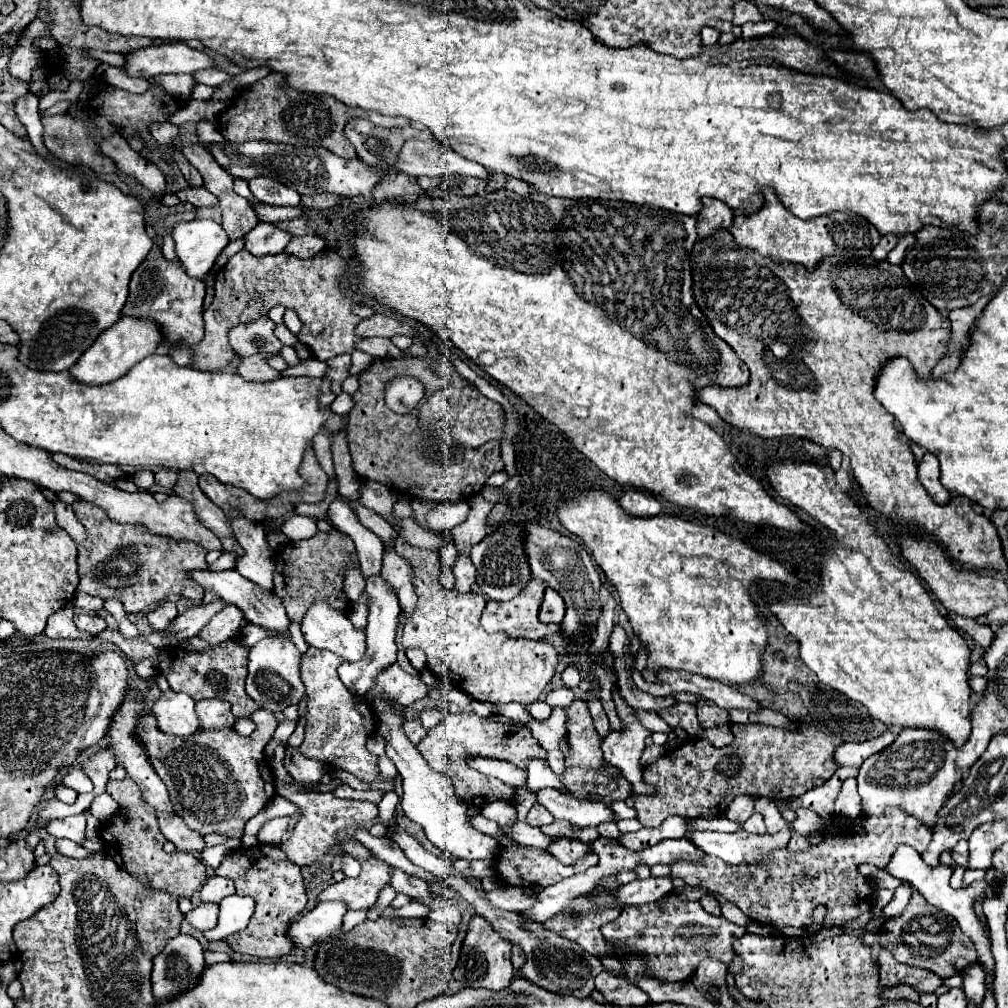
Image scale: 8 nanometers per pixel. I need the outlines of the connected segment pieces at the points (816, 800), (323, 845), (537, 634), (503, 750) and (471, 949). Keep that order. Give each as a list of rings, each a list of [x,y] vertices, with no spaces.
[[[839,767],[835,771],[835,775],[821,787],[815,787],[811,791],[807,791],[801,797],[797,799],[791,799],[791,801],[785,801],[785,803],[779,803],[779,807],[787,807],[787,809],[799,809],[799,807],[807,807],[807,809],[815,809],[817,815],[821,817],[827,817],[833,813],[833,803],[839,795],[839,789],[841,789],[841,783],[847,779],[847,777],[857,777],[859,769],[855,767]]]
[[[283,789],[279,791],[281,797],[289,799],[291,803],[301,807],[301,819],[293,829],[293,835],[287,843],[281,843],[283,851],[287,853],[289,861],[293,861],[299,867],[313,865],[313,863],[325,863],[327,853],[331,847],[337,847],[335,833],[343,827],[357,827],[367,821],[373,821],[377,817],[377,807],[373,803],[365,801],[349,801],[349,799],[337,799],[333,793],[317,793],[317,791],[305,791],[305,789]]]
[[[533,577],[531,581],[527,581],[527,587],[523,587],[523,591],[515,599],[507,603],[489,601],[481,615],[483,629],[489,633],[505,633],[505,635],[515,635],[515,637],[525,637],[525,639],[547,639],[547,637],[559,635],[559,625],[545,625],[537,617],[541,601],[543,601],[543,591],[545,591],[545,583]]]
[[[475,713],[449,715],[445,721],[429,729],[425,739],[421,739],[421,743],[417,745],[417,749],[437,773],[443,773],[451,779],[457,799],[463,799],[465,803],[475,805],[475,807],[485,805],[489,801],[497,801],[497,799],[509,801],[509,797],[513,797],[513,789],[503,785],[499,779],[491,779],[491,777],[481,775],[479,771],[473,771],[467,765],[469,755],[495,757],[495,759],[511,761],[513,765],[519,765],[519,767],[525,767],[529,757],[539,757],[539,759],[547,757],[541,745],[533,739],[531,731],[527,731],[527,727],[517,727],[517,725],[505,727],[501,723],[487,723]]]
[[[473,917],[469,923],[469,931],[463,943],[463,957],[459,957],[459,965],[455,969],[455,979],[489,979],[491,991],[503,991],[511,985],[511,979],[515,977],[513,965],[511,965],[511,941],[503,939],[483,917]]]

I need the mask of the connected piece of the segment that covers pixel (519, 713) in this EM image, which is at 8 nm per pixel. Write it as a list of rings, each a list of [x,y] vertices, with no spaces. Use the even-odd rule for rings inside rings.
[[[507,703],[503,705],[497,705],[498,713],[501,715],[507,715],[507,717],[513,717],[513,719],[521,719],[521,721],[529,721],[529,715],[525,713],[525,707],[519,705],[519,703]]]

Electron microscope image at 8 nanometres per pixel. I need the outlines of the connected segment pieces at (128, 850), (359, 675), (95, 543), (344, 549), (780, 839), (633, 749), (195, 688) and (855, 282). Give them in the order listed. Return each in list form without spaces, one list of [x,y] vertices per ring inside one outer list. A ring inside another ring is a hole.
[[[123,779],[123,781],[109,781],[107,783],[107,793],[119,803],[121,813],[115,813],[107,821],[101,821],[99,825],[99,835],[103,839],[103,851],[107,857],[115,859],[115,863],[133,875],[139,883],[143,883],[145,889],[155,889],[155,891],[167,891],[175,899],[181,897],[191,897],[203,883],[205,883],[205,865],[193,855],[193,853],[165,853],[163,843],[165,837],[159,831],[155,811],[143,803],[143,795],[137,789],[133,779]]]
[[[373,575],[367,579],[365,593],[369,593],[371,603],[369,603],[369,625],[365,627],[367,633],[367,651],[365,657],[357,663],[343,663],[339,667],[339,679],[349,691],[355,691],[355,695],[365,695],[371,687],[375,687],[375,679],[379,671],[387,669],[391,663],[397,661],[397,645],[395,645],[395,633],[399,625],[399,601],[391,587],[381,579],[381,575]]]
[[[73,503],[73,511],[79,523],[87,529],[85,543],[77,543],[77,593],[109,599],[115,597],[123,603],[127,613],[145,611],[149,605],[159,603],[171,595],[181,595],[193,601],[203,599],[203,587],[187,579],[187,571],[201,571],[207,567],[207,549],[193,541],[173,541],[167,537],[155,537],[143,531],[143,527],[117,525],[107,519],[95,505]]]
[[[317,533],[307,541],[287,545],[275,563],[275,593],[283,599],[291,621],[301,623],[305,611],[319,599],[327,599],[337,611],[347,611],[347,597],[343,593],[343,565],[345,561],[357,561],[353,541],[339,533]]]
[[[791,829],[777,831],[773,835],[751,835],[747,831],[735,831],[735,833],[715,833],[715,831],[689,831],[687,839],[707,853],[723,859],[729,865],[741,865],[741,863],[757,863],[763,855],[773,853],[775,849],[787,847],[791,837]]]
[[[619,693],[613,695],[619,717],[623,719],[623,733],[609,733],[603,739],[603,759],[621,769],[623,777],[631,783],[633,795],[655,795],[655,787],[643,781],[643,767],[639,763],[641,751],[645,749],[643,739],[651,735],[633,715],[633,709],[623,701]]]
[[[235,635],[231,641],[213,645],[211,651],[195,653],[185,651],[183,647],[159,649],[159,673],[169,681],[173,691],[181,691],[191,695],[191,699],[223,699],[235,705],[235,717],[251,717],[259,707],[247,693],[245,693],[245,677],[247,677],[247,655],[249,647],[241,643],[241,635]]]
[[[719,229],[715,231],[713,235],[705,237],[705,239],[699,239],[695,245],[693,245],[693,251],[691,251],[691,275],[693,275],[693,297],[699,305],[699,309],[705,313],[705,317],[711,321],[711,327],[713,331],[723,337],[723,341],[739,355],[739,359],[743,359],[743,363],[749,367],[751,371],[751,377],[749,377],[749,385],[743,385],[743,387],[719,387],[719,385],[707,385],[703,389],[697,391],[697,399],[711,405],[721,419],[725,419],[727,423],[743,429],[743,431],[749,431],[749,433],[755,433],[759,437],[801,437],[801,439],[809,439],[813,443],[819,443],[823,447],[835,447],[839,449],[843,455],[847,455],[851,459],[851,469],[853,469],[853,475],[855,479],[859,481],[861,489],[865,491],[869,503],[873,509],[881,511],[883,515],[895,519],[895,521],[901,521],[901,523],[911,523],[915,525],[921,533],[925,535],[931,535],[935,539],[939,539],[949,555],[965,565],[965,567],[977,567],[977,569],[983,569],[983,567],[989,567],[989,569],[995,569],[995,571],[1007,571],[1007,561],[1003,557],[1003,547],[1001,547],[1001,541],[999,541],[999,535],[997,535],[997,529],[995,525],[985,517],[985,515],[977,515],[973,509],[971,509],[971,503],[967,497],[959,497],[959,495],[953,495],[951,497],[951,503],[947,505],[937,505],[929,495],[927,491],[923,489],[923,485],[919,483],[917,479],[917,463],[913,459],[913,453],[909,449],[907,443],[903,443],[899,431],[895,429],[895,419],[889,411],[885,411],[885,407],[873,397],[873,387],[875,387],[875,377],[881,369],[881,365],[887,361],[887,359],[893,359],[897,355],[901,357],[907,357],[915,371],[919,375],[929,375],[931,369],[935,367],[935,363],[947,355],[947,341],[949,341],[949,329],[951,329],[951,321],[947,317],[943,317],[927,299],[923,299],[923,295],[919,295],[919,291],[915,291],[911,285],[897,285],[897,287],[871,287],[871,281],[907,281],[905,275],[903,275],[903,269],[899,265],[891,265],[889,261],[875,261],[875,259],[865,259],[859,263],[859,259],[849,259],[849,261],[843,261],[837,263],[837,259],[833,257],[827,257],[827,259],[821,259],[821,263],[813,269],[813,271],[807,271],[805,267],[801,265],[793,265],[793,263],[781,263],[779,259],[767,259],[763,255],[755,255],[755,251],[747,249],[747,247],[739,247],[733,239],[731,239],[731,233],[727,229]]]

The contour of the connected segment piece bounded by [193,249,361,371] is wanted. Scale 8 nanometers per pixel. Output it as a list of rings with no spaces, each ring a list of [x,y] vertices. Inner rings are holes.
[[[331,249],[319,251],[311,259],[297,259],[285,253],[255,257],[247,251],[239,251],[229,259],[229,263],[215,273],[215,297],[205,311],[205,337],[193,347],[195,369],[217,371],[229,365],[235,351],[227,343],[227,331],[239,323],[251,323],[275,305],[289,307],[297,313],[303,327],[299,331],[299,341],[305,343],[313,357],[327,361],[341,353],[353,353],[355,347],[355,327],[361,317],[351,313],[353,301],[343,295],[339,279],[345,279],[347,265]]]

